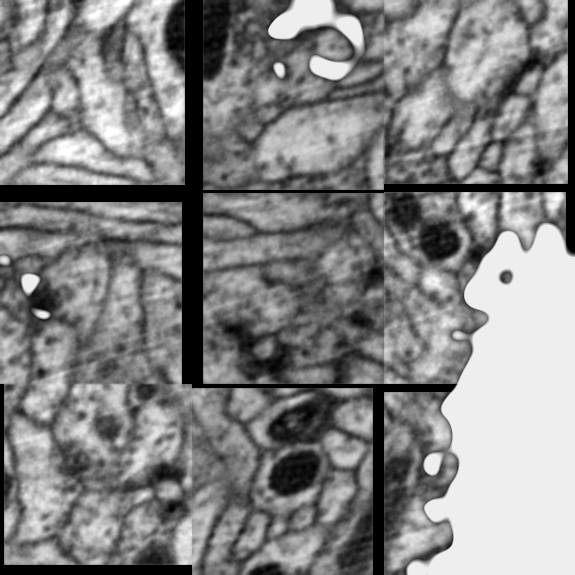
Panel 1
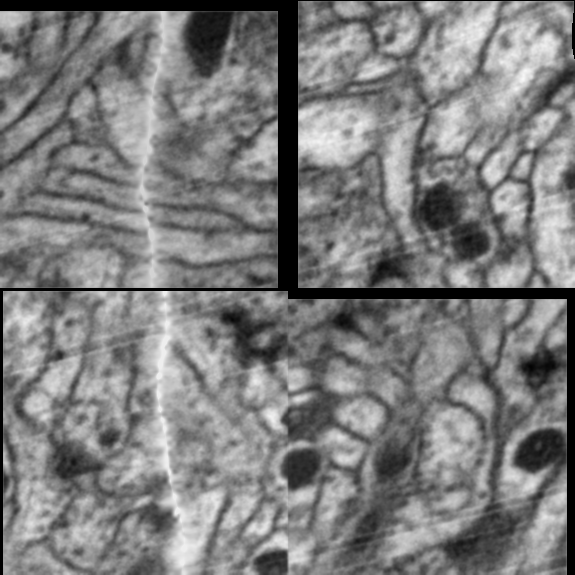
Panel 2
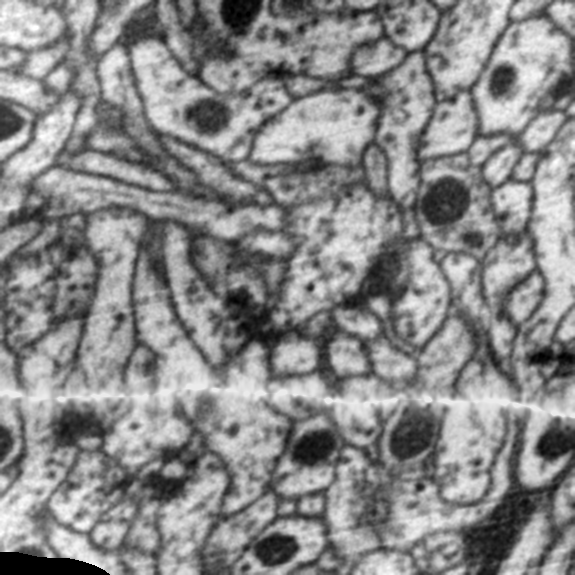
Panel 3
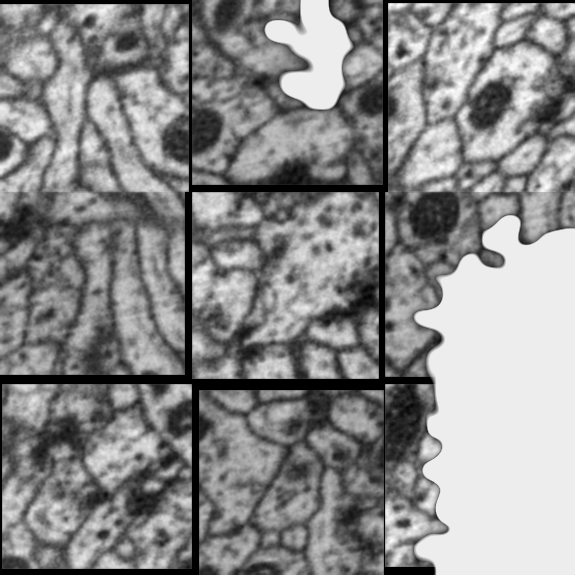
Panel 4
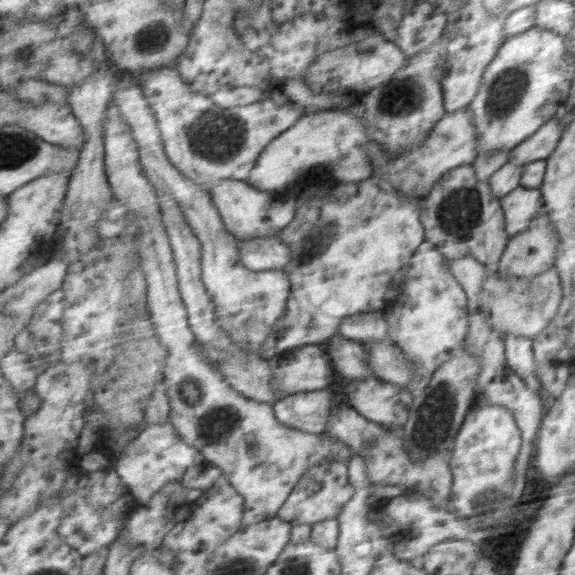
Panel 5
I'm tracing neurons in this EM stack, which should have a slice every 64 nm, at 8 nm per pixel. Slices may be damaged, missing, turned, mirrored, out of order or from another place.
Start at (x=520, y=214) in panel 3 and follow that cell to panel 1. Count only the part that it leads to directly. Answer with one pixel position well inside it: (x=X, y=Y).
(x=479, y=200)

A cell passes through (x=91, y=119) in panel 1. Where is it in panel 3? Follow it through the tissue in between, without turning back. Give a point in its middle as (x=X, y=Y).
(x=179, y=105)

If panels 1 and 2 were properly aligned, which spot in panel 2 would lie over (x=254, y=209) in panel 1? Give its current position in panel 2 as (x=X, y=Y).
(x=245, y=205)

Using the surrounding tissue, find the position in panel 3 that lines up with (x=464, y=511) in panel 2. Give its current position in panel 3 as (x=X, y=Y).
(x=480, y=498)

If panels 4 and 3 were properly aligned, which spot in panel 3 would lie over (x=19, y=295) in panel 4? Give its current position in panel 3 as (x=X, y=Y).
(x=40, y=283)

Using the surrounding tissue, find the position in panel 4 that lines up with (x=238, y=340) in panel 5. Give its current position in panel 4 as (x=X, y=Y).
(x=203, y=336)

